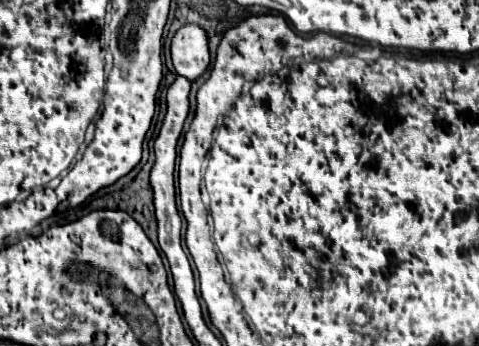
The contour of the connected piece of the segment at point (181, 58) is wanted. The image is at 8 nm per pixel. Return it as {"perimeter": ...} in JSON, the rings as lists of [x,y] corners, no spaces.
{"perimeter":[[[183,25],[171,39],[171,61],[175,73],[195,81],[211,63],[207,33],[199,25]]]}

